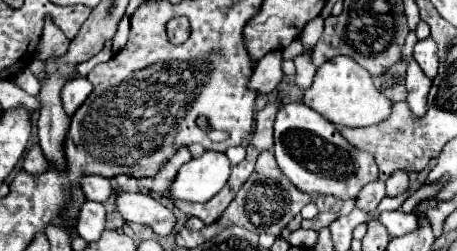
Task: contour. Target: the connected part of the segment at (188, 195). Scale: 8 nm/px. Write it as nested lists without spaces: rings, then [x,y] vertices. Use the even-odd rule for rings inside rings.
[[[204,151],[202,157],[182,165],[172,183],[172,199],[204,203],[210,201],[230,177],[230,161],[224,153]]]

